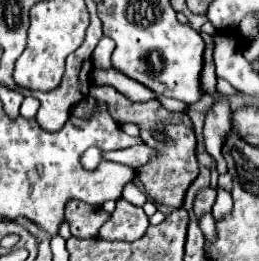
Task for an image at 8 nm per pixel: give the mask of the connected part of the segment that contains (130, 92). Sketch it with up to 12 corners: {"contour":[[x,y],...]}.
{"contour":[[95,69],[95,85],[111,85],[131,101],[157,95],[115,69]]}

